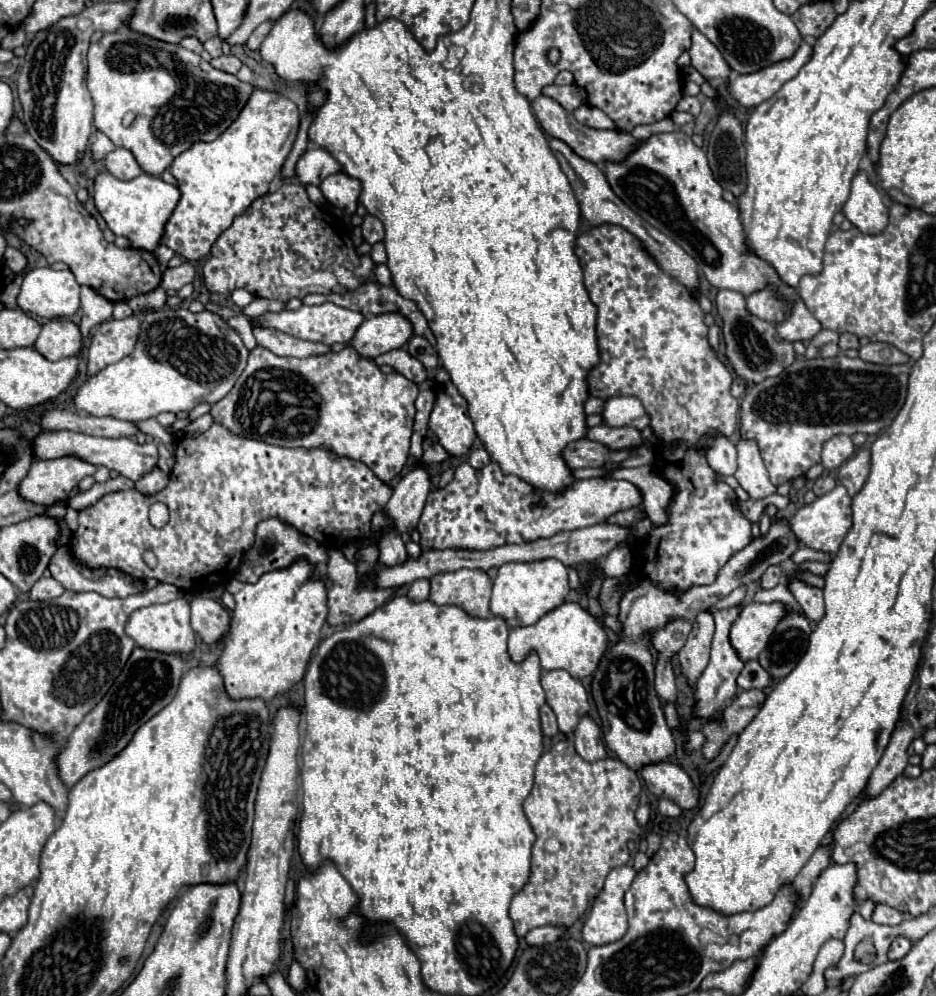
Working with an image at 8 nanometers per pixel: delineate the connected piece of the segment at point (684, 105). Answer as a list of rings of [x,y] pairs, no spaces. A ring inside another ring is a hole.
[[[683,96],[677,104],[674,112],[685,111],[697,117],[701,112],[701,103],[697,97]]]

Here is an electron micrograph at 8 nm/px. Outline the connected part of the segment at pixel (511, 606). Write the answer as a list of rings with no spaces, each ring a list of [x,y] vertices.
[[[548,558],[538,562],[510,562],[498,568],[498,576],[492,588],[490,610],[508,622],[510,628],[536,624],[544,614],[560,606],[570,592],[568,570],[560,560]]]

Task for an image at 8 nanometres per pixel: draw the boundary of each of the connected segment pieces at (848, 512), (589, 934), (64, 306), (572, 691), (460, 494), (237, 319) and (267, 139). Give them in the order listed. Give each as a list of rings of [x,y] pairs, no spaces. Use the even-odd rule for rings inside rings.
[[[838,484],[832,492],[816,498],[812,504],[806,504],[796,512],[796,516],[790,520],[790,526],[800,542],[814,550],[836,554],[840,548],[840,542],[844,540],[844,534],[852,526],[852,498],[848,496],[846,488]]]
[[[620,866],[608,874],[602,892],[596,896],[592,910],[586,922],[583,922],[581,933],[586,944],[610,944],[626,934],[628,922],[624,910],[624,894],[630,888],[634,876],[636,870],[632,866]]]
[[[34,268],[24,276],[18,306],[48,320],[72,316],[80,308],[80,284],[70,270]]]
[[[552,670],[542,674],[542,688],[546,690],[546,702],[558,718],[560,732],[572,736],[576,722],[588,714],[588,694],[584,686],[564,670]]]
[[[496,462],[482,470],[460,464],[452,482],[428,494],[424,512],[416,530],[420,532],[422,550],[490,550],[504,544],[524,544],[538,538],[550,538],[558,532],[578,530],[608,520],[620,510],[642,506],[642,492],[628,480],[588,478],[576,480],[564,494],[532,490],[530,484],[516,476],[502,474]],[[544,502],[542,508],[532,504]]]
[[[234,316],[234,318],[228,320],[228,324],[240,334],[240,338],[246,344],[248,350],[254,350],[258,346],[256,338],[252,334],[252,322],[250,322],[250,318],[246,318],[246,316]]]
[[[254,90],[244,110],[232,126],[214,142],[196,142],[172,162],[182,198],[172,212],[162,244],[178,256],[194,262],[210,254],[218,236],[240,216],[256,198],[268,192],[270,182],[280,172],[298,134],[300,112],[296,104],[276,92]]]

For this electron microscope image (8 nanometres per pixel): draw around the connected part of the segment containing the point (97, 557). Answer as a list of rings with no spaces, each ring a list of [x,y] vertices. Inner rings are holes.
[[[212,424],[206,432],[178,442],[170,484],[162,492],[152,496],[140,494],[138,490],[110,492],[94,506],[80,510],[80,526],[70,538],[70,548],[88,568],[118,568],[134,578],[156,578],[158,582],[174,584],[184,592],[194,590],[194,586],[196,592],[206,592],[234,576],[242,552],[246,552],[254,542],[254,530],[260,520],[280,518],[320,542],[324,548],[342,548],[348,542],[362,540],[370,534],[372,514],[382,510],[390,496],[392,488],[380,482],[380,478],[376,478],[364,462],[340,458],[324,448],[308,450],[272,446],[262,440],[236,436],[220,424]],[[154,502],[164,502],[170,508],[170,522],[164,528],[154,528],[148,520],[148,510]],[[146,550],[152,550],[158,558],[154,570],[142,560]]]

